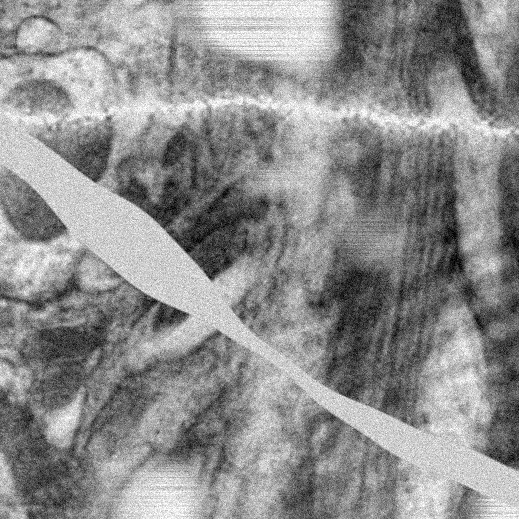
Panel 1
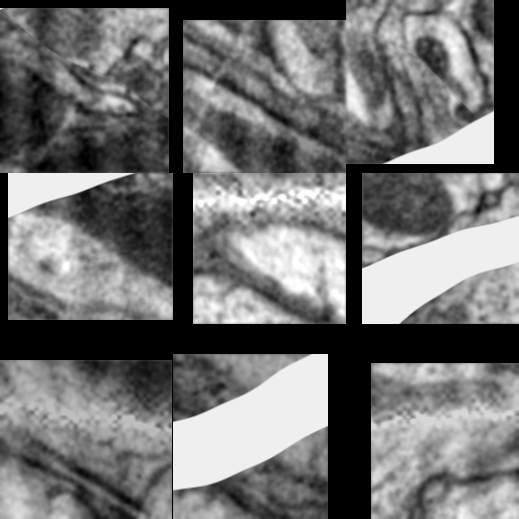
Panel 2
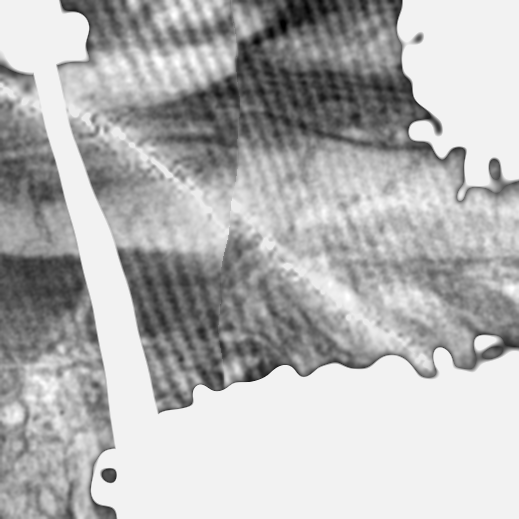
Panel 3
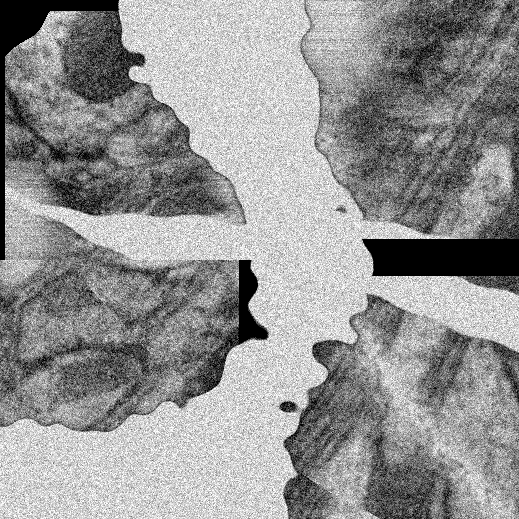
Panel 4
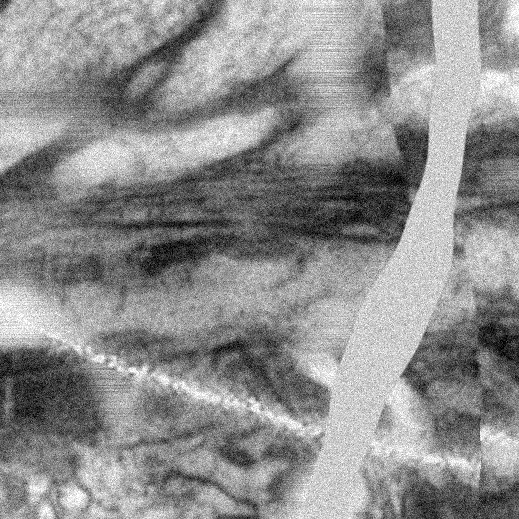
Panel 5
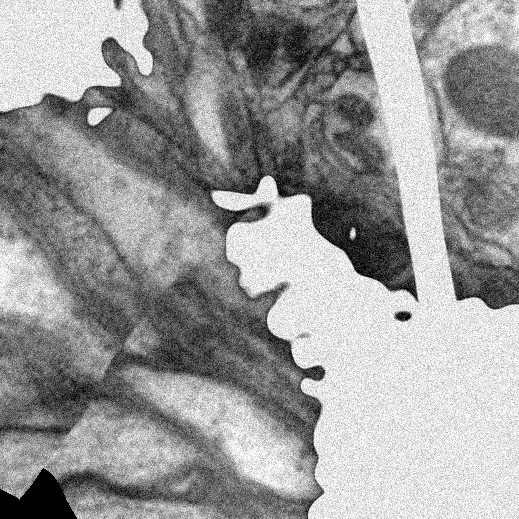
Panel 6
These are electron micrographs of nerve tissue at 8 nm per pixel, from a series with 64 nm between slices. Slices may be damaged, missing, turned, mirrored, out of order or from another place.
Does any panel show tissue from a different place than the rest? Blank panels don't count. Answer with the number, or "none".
none

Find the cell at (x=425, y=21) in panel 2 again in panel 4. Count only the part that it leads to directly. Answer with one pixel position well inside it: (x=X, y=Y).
(x=164, y=133)

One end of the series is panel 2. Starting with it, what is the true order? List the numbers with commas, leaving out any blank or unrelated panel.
2, 6, 3, 5, 1, 4

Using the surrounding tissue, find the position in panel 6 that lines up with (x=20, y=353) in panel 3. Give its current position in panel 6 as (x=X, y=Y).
(x=513, y=281)

